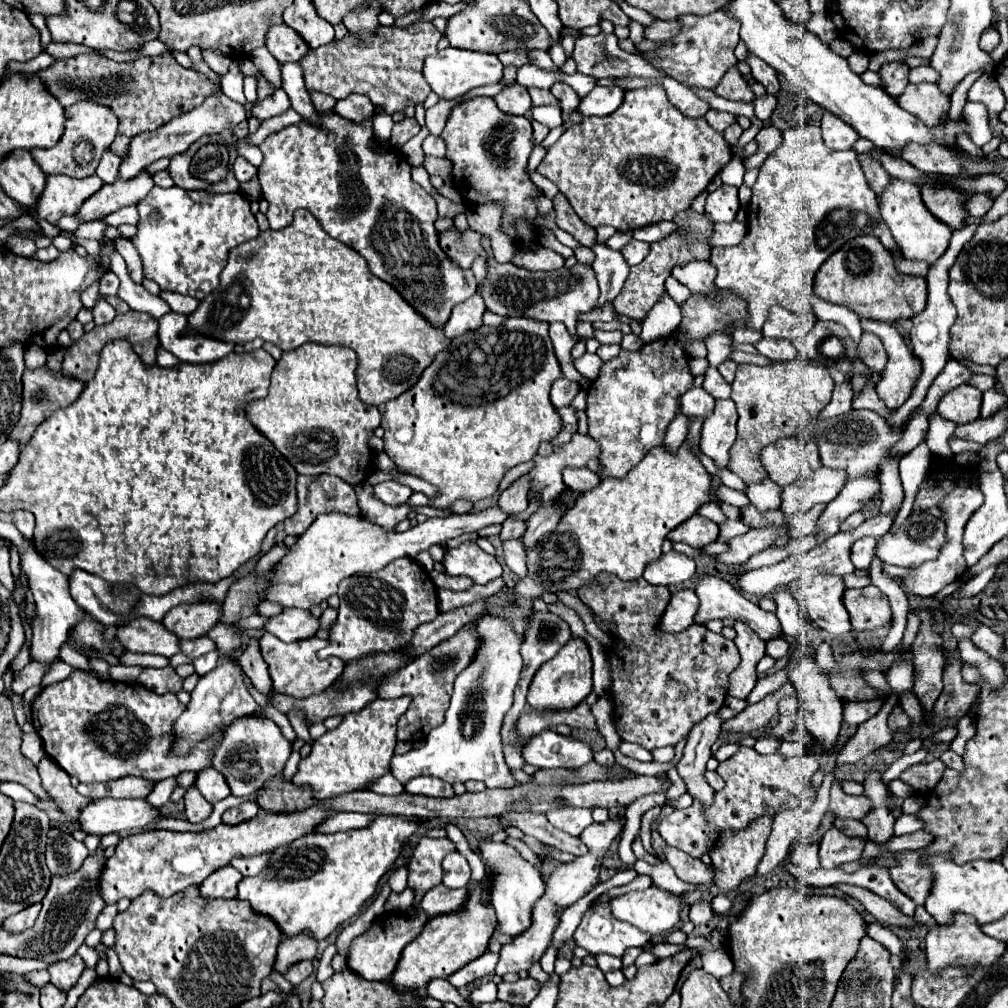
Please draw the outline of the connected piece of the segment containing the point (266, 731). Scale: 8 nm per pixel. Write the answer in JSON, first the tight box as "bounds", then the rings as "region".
{"bounds":[212,718,292,796],"region":[[[240,718],[232,722],[232,728],[224,734],[220,748],[216,748],[212,766],[224,774],[234,796],[250,796],[262,788],[270,778],[282,774],[288,762],[292,744],[282,736],[280,728],[266,718]]]}

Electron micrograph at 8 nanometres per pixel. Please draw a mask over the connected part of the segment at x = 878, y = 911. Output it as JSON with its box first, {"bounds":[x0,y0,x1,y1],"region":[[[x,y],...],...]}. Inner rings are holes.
{"bounds":[834,884,916,928],"region":[[[836,884],[834,888],[842,890],[844,894],[848,894],[854,900],[858,900],[866,908],[866,912],[870,912],[878,922],[882,922],[886,926],[900,926],[900,928],[916,926],[914,918],[904,916],[902,912],[898,912],[898,908],[894,904],[890,904],[888,900],[882,900],[880,896],[876,896],[874,892],[870,892],[866,888],[848,886],[848,884]]]}

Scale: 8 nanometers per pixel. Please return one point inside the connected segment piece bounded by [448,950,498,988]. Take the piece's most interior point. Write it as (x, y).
(483, 965)

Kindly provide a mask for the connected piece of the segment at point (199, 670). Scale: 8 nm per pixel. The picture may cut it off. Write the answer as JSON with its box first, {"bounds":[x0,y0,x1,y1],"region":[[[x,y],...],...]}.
{"bounds":[194,650,218,676],"region":[[[214,650],[214,652],[208,652],[208,654],[200,656],[200,658],[196,658],[196,660],[194,660],[196,674],[198,674],[198,676],[204,676],[204,674],[208,674],[208,672],[210,672],[210,670],[216,666],[216,660],[218,660],[218,656],[216,656],[216,650]]]}

